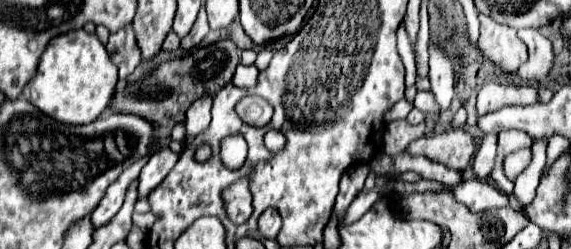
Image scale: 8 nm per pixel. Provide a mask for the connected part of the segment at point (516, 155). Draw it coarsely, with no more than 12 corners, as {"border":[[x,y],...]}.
{"border":[[531,148],[505,158],[505,176],[515,180],[531,162]]}

